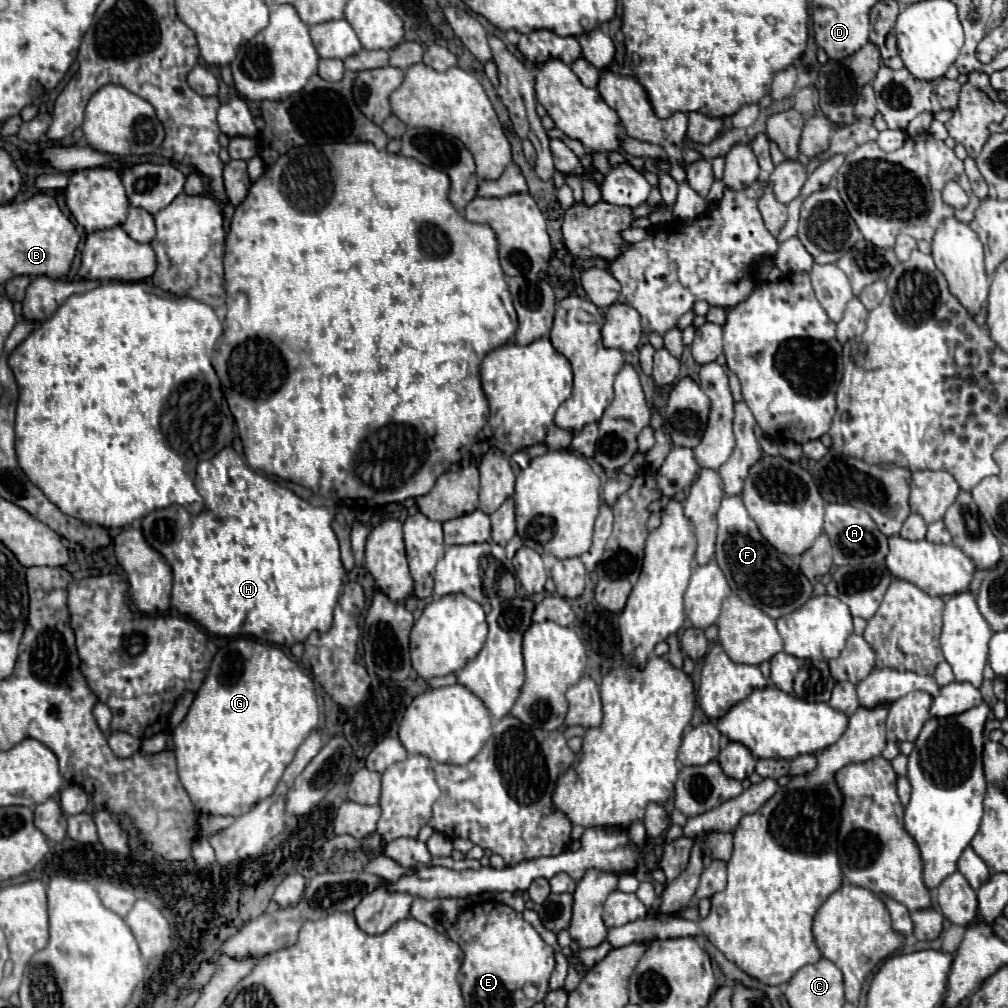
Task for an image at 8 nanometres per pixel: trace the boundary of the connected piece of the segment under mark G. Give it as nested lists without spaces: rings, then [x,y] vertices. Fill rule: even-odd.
[[[235,638],[215,654],[203,688],[195,694],[183,722],[171,732],[179,780],[197,812],[211,816],[243,816],[251,806],[275,792],[297,748],[315,726],[319,726],[319,706],[311,676],[277,646],[261,644],[251,638]]]

